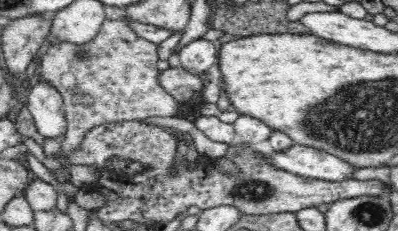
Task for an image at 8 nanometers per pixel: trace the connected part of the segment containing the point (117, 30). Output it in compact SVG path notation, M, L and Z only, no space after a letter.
M106 18L93 40L89 40L85 44L73 44L63 40L63 42L51 45L40 58L39 81L50 84L52 88L61 93L61 98L64 100L63 111L66 114L67 128L60 150L53 159L60 163L60 170L64 174L66 183L72 184L70 168L73 164L68 161L70 159L68 156L81 146L85 135L92 128L105 123L177 114L177 101L158 84L160 71L157 69L157 62L159 62L157 45L138 36L130 26L129 18L123 20Z

